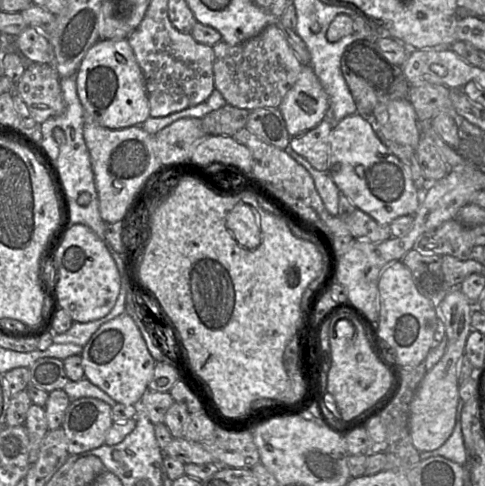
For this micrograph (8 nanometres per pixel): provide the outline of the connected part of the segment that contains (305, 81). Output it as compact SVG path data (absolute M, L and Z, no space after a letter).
M310 65L302 66L297 80L281 100L280 110L291 137L301 135L323 121L328 96Z

